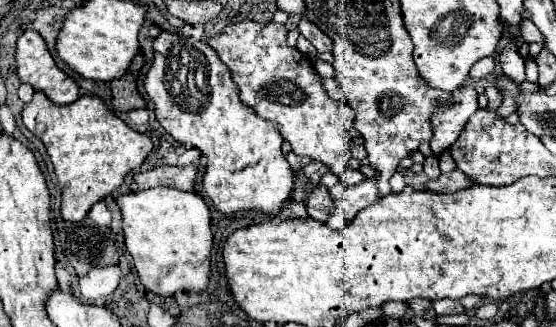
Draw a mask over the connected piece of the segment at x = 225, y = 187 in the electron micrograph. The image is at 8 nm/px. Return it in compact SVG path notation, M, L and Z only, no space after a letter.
M160 32L154 40L154 64L144 80L146 94L156 104L156 118L162 128L180 144L198 148L206 158L206 174L202 178L204 192L214 202L222 214L232 214L238 210L260 210L266 214L276 214L284 200L290 198L294 172L288 168L282 156L282 136L276 124L262 120L252 108L246 108L238 98L236 84L230 80L226 64L206 42L184 44L180 48L180 36L174 32Z

